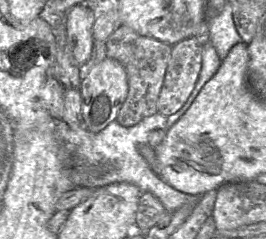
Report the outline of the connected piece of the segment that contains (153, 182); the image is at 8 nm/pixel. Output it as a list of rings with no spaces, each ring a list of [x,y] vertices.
[[[210,41],[203,43],[202,68],[196,85],[183,107],[176,113],[165,117],[159,112],[145,117],[132,127],[124,127],[116,120],[111,122],[99,133],[92,133],[84,128],[72,129],[63,119],[56,119],[56,136],[72,154],[77,162],[76,170],[73,171],[75,187],[88,187],[97,189],[112,183],[130,183],[137,186],[142,192],[150,192],[171,213],[182,205],[193,202],[195,206],[199,202],[198,196],[184,194],[173,188],[155,174],[145,158],[140,154],[138,145],[148,142],[148,135],[155,129],[170,129],[188,110],[202,87],[215,75],[222,61],[215,47]]]

